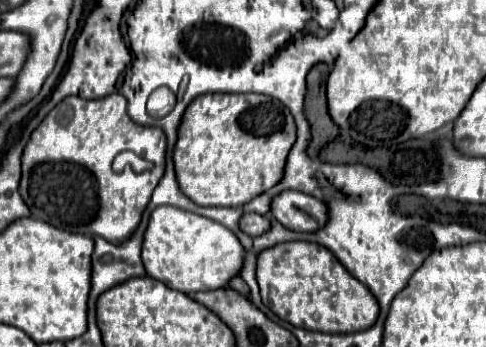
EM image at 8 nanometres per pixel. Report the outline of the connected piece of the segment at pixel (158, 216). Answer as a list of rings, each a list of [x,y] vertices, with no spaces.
[[[159,206],[151,214],[141,258],[147,276],[163,282],[171,290],[189,294],[227,288],[229,280],[239,276],[243,270],[245,248],[229,228],[211,218],[175,206]]]

